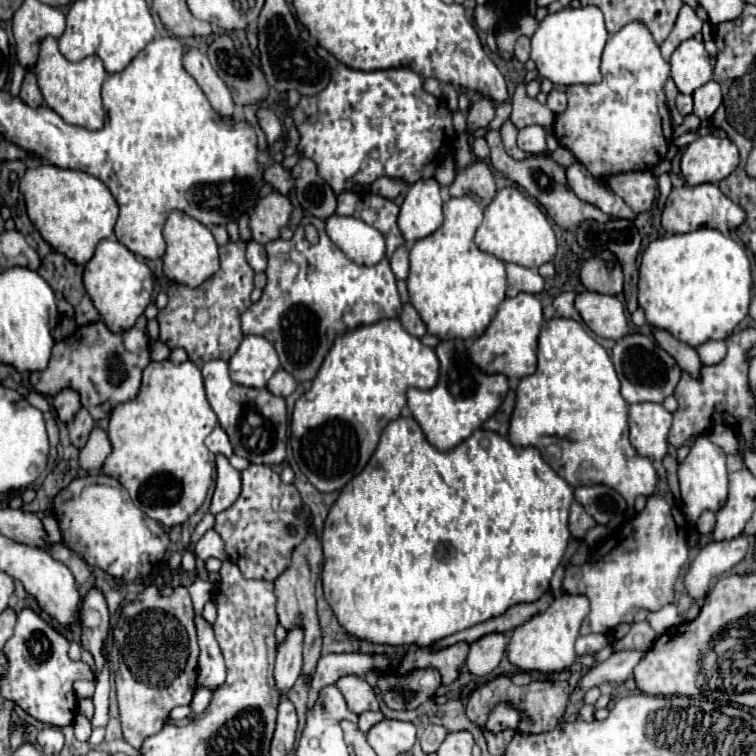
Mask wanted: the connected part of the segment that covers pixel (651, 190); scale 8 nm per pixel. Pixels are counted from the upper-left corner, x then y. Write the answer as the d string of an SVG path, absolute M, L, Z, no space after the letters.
M631 171L625 175L611 175L607 177L607 185L613 193L617 193L635 213L651 209L655 203L655 189L657 177L651 171Z

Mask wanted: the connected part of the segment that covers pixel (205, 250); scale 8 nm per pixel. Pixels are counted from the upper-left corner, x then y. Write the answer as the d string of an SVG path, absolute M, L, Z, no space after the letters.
M173 211L163 227L163 237L167 241L167 251L163 255L163 273L167 275L167 279L195 289L217 271L219 267L217 243L211 231L205 225L197 223L197 219L185 215L183 211Z

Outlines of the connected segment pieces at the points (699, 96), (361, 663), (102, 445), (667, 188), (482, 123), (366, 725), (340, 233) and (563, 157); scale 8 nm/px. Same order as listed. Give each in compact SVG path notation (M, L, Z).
M711 79L709 83L701 85L699 89L695 89L693 99L695 99L693 113L695 113L701 121L709 119L709 117L717 111L717 107L721 105L721 89L719 89L719 83Z
M329 653L323 655L311 677L311 691L317 693L327 685L337 683L339 677L357 675L363 677L369 671L385 671L387 665L399 665L401 657L365 655L365 653Z
M95 427L89 435L89 441L87 445L81 449L81 455L79 455L79 465L87 471L91 469L101 469L103 461L107 459L107 455L111 453L111 443L107 439L107 433L99 427Z
M669 173L662 174L658 178L658 202L657 205L659 208L663 209L664 205L667 201L667 197L669 196L672 190L672 183L670 179Z
M479 99L469 107L467 129L477 131L481 127L487 127L493 117L495 117L495 105L489 99Z
M367 711L367 713L361 713L359 715L359 731L361 733L367 733L373 725L377 725L379 721L383 721L383 715L377 711L377 713L373 713L373 711Z
M331 215L327 221L329 239L355 263L359 265L375 265L385 255L385 239L383 235L355 217Z
M557 147L557 151L551 155L559 165L563 165L563 167L569 167L569 163L575 163L575 159L573 159L573 153L571 151L567 151L565 147Z

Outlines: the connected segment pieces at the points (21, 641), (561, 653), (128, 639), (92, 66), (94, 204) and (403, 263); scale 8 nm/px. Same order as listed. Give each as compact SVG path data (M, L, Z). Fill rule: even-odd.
M23 609L17 617L15 633L5 643L3 653L9 659L9 671L1 681L1 697L11 699L23 711L43 723L55 727L71 725L77 715L77 697L73 683L79 679L93 679L95 673L87 663L69 659L69 641L39 613L35 613L33 609Z
M563 593L551 603L551 607L545 613L535 615L533 619L513 629L513 635L509 641L509 653L507 653L509 661L523 671L555 673L555 671L567 669L577 657L573 651L573 645L579 635L581 621L587 617L587 613L589 613L589 599L585 599L585 595Z
M153 585L145 589L143 595L139 595L139 599L123 607L119 623L113 629L111 665L115 671L121 725L125 741L129 741L135 749L141 747L143 739L161 731L173 707L191 703L197 685L199 657L193 615L195 611L191 595L183 585L175 587L173 595L169 597L161 597L157 587Z
M45 37L41 41L41 55L35 65L37 85L43 93L47 107L53 109L67 123L79 125L85 129L101 129L105 125L105 109L101 103L101 85L103 85L105 77L107 79L109 75L112 74L105 71L103 63L97 55L87 57L79 63L71 63L61 55L55 37Z
M31 165L21 179L21 195L25 197L27 215L41 237L53 251L65 255L77 265L85 265L101 239L111 237L119 207L111 191L93 175L55 165Z
M405 245L397 247L397 251L391 257L391 269L397 279L407 279L409 273L409 249Z

